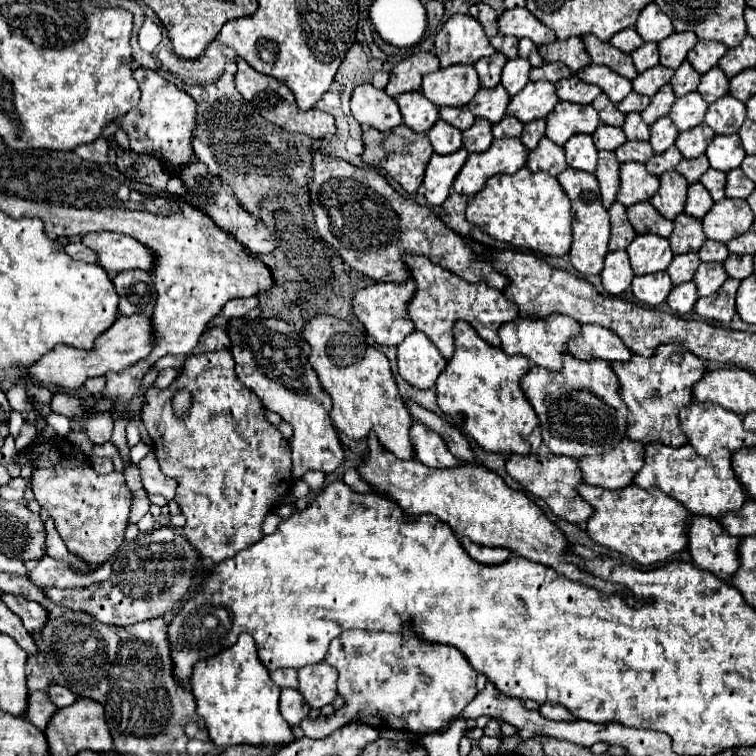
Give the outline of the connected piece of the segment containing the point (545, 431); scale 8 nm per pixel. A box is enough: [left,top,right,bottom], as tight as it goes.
[520,353,628,459]

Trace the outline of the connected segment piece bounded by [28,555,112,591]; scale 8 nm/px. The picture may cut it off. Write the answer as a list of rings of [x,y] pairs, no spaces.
[[[44,557],[38,567],[28,575],[28,579],[34,581],[34,585],[42,591],[46,591],[48,587],[60,587],[60,589],[70,589],[70,587],[88,587],[94,581],[102,581],[108,579],[112,573],[112,557],[108,561],[104,561],[98,569],[94,569],[92,573],[86,575],[78,575],[72,573],[72,569],[68,569],[68,565],[54,561],[52,557]]]

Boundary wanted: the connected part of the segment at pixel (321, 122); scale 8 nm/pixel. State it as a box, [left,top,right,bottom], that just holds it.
[236,59,336,139]

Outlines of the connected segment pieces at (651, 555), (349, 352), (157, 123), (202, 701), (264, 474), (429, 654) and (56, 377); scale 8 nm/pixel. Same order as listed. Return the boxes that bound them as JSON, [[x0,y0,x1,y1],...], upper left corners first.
[[578,483,688,565],[302,315,412,459],[114,67,196,167],[190,633,294,745],[140,349,294,563],[300,629,476,739],[20,315,152,389]]

